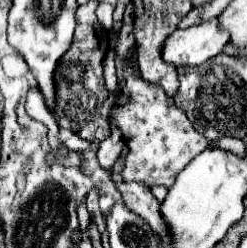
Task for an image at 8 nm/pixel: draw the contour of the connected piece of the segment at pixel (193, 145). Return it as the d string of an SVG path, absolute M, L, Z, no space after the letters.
M127 59L123 65L123 75L129 101L121 107L115 107L109 119L111 123L115 121L115 125L121 127L123 139L129 147L121 177L125 181L147 183L149 187L171 187L175 183L177 173L183 171L193 157L207 149L207 139L203 139L203 135L199 135L191 127L185 111L175 107L173 99L167 99L167 95L163 95L163 91L159 91L157 87L151 87L151 83L143 83L143 79L135 73L133 65L127 63Z

